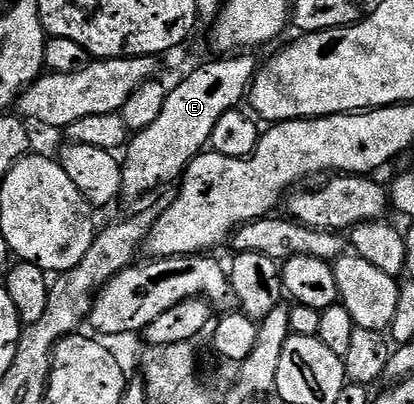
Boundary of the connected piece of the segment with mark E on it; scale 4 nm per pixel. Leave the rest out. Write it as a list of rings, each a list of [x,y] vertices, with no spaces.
[[[224,55],[220,61],[200,65],[185,81],[168,89],[168,98],[158,119],[139,130],[129,140],[122,157],[122,193],[126,198],[140,197],[159,185],[179,182],[188,164],[205,152],[212,140],[214,123],[233,112],[240,100],[249,96],[256,77],[258,61],[252,55]]]

